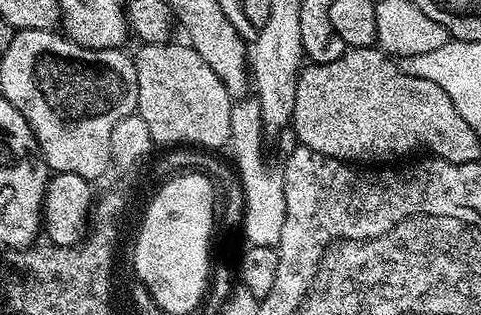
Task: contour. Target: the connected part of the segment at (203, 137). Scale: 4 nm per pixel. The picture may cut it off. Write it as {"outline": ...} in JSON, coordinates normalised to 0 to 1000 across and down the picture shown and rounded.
{"outline":[[[291,140],[289,159],[277,168],[281,222],[285,225],[285,327],[287,362],[301,378],[310,400],[310,429],[324,463],[337,467],[420,467],[430,479],[455,479],[464,457],[468,463],[480,448],[478,365],[484,311],[480,295],[451,251],[443,213],[410,175],[410,162],[397,152],[395,140],[364,143],[301,143]]]}

